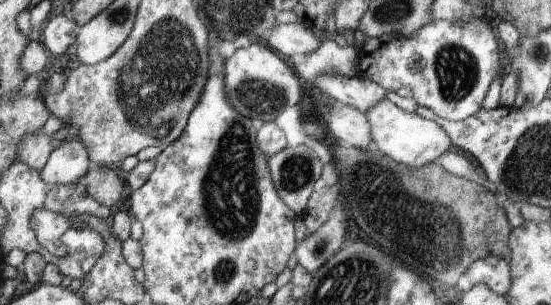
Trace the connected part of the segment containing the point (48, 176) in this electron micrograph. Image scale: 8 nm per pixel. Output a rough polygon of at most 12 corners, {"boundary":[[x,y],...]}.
{"boundary":[[63,141],[50,154],[41,177],[70,186],[89,173],[87,147]]}

